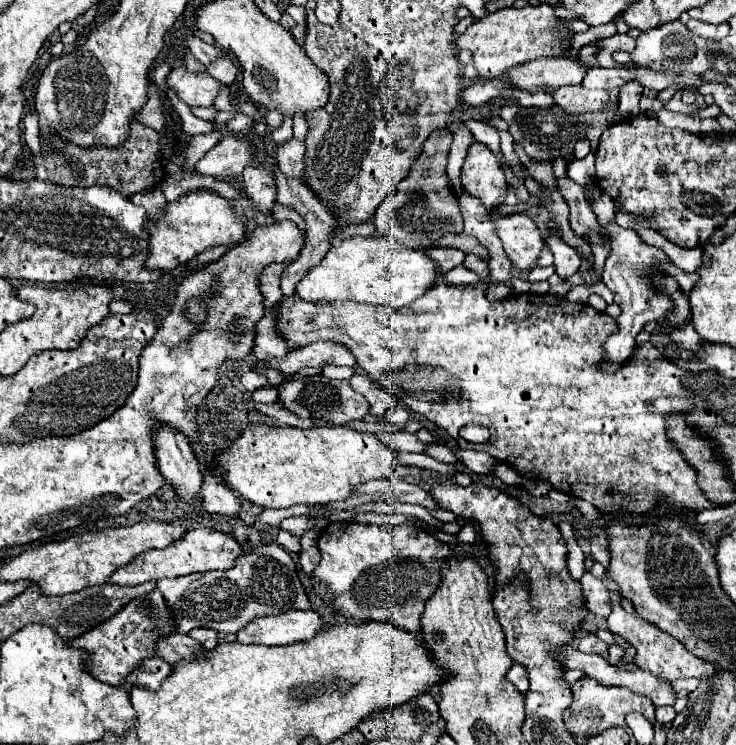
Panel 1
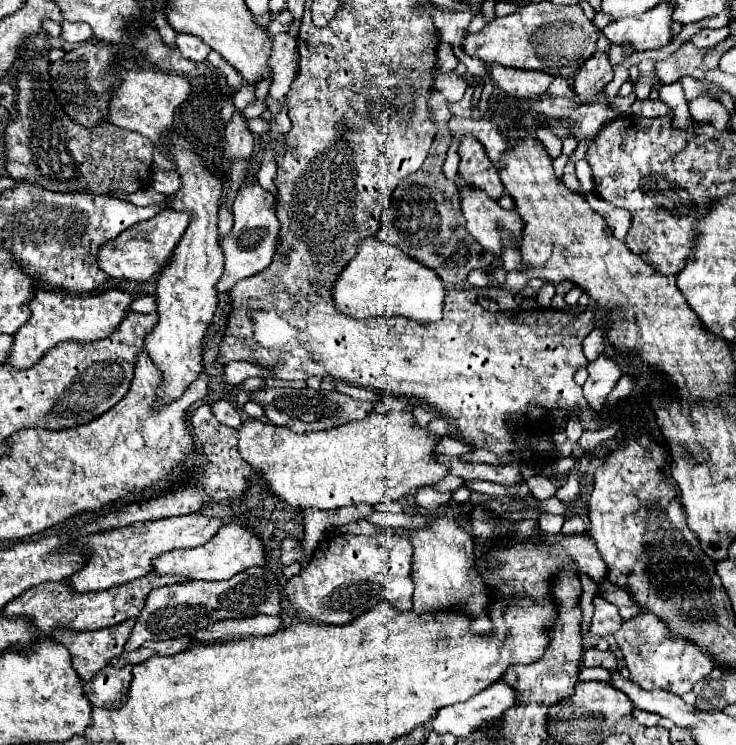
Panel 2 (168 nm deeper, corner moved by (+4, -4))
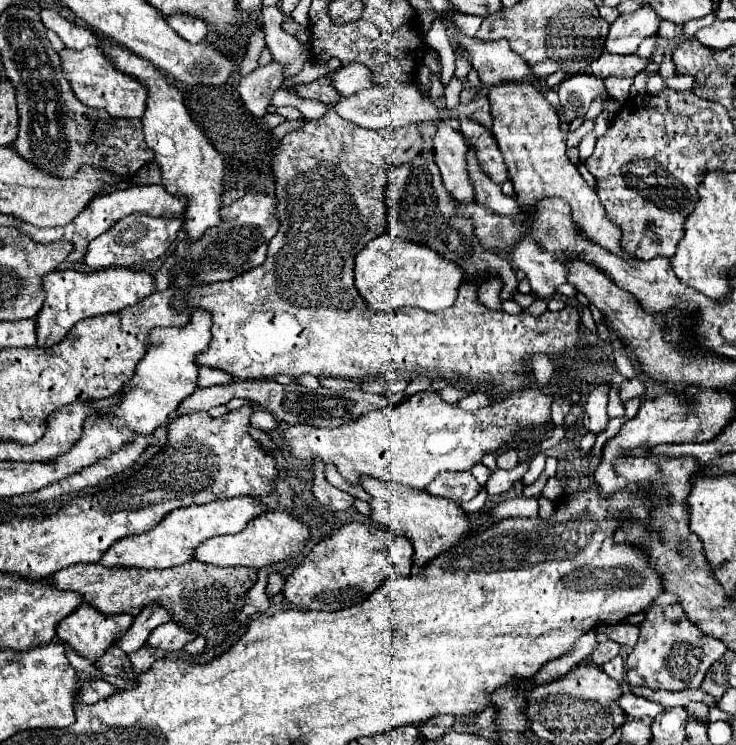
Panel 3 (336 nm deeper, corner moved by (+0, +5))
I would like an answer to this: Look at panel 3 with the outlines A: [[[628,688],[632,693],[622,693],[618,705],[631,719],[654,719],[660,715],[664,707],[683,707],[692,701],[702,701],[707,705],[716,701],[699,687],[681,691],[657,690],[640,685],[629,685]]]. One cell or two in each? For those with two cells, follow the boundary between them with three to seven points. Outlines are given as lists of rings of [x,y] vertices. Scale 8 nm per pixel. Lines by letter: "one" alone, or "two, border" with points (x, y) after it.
A: two, border (632, 693), (658, 701), (665, 706)

